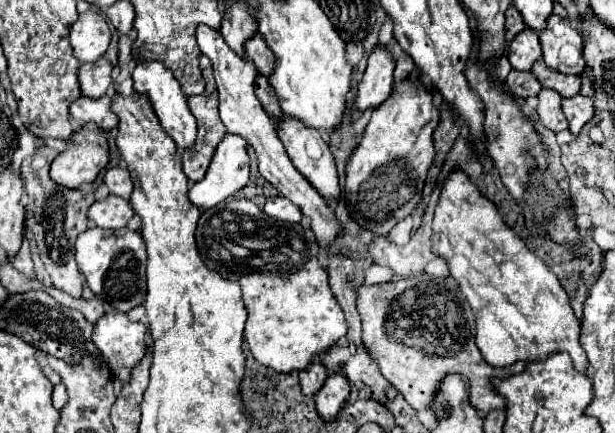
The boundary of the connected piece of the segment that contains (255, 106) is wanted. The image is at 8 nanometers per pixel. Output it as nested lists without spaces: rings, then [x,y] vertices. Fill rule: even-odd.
[[[209,26],[197,28],[197,42],[199,42],[201,52],[213,62],[213,76],[217,80],[217,90],[219,90],[219,114],[221,114],[225,128],[233,130],[233,134],[241,134],[255,148],[261,176],[269,184],[273,184],[279,190],[279,194],[283,194],[285,198],[289,198],[293,204],[297,204],[301,208],[303,216],[309,218],[309,222],[311,222],[311,230],[315,232],[317,242],[325,244],[325,248],[327,248],[335,238],[339,238],[343,234],[343,224],[335,218],[333,208],[327,206],[325,198],[321,198],[321,194],[317,194],[317,190],[309,184],[309,180],[303,174],[299,174],[295,170],[295,166],[291,164],[291,158],[287,156],[285,146],[281,144],[281,140],[277,136],[277,128],[275,128],[273,120],[265,114],[259,98],[253,92],[257,68],[247,58],[235,54],[225,44],[221,34],[217,34],[217,30],[213,30]]]

